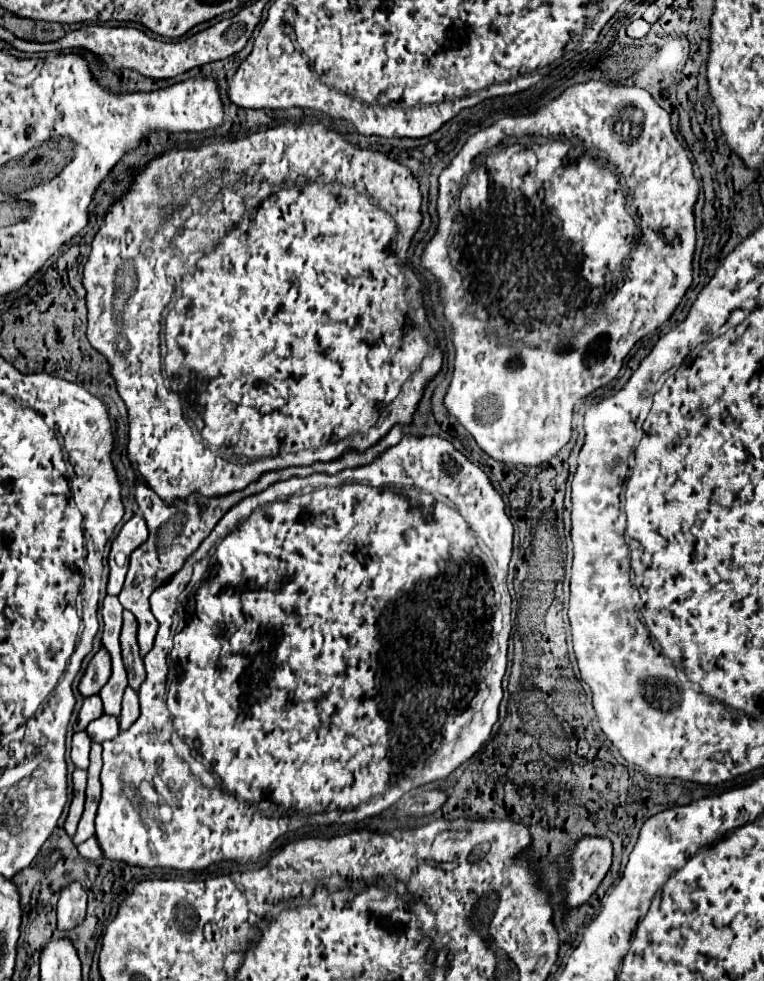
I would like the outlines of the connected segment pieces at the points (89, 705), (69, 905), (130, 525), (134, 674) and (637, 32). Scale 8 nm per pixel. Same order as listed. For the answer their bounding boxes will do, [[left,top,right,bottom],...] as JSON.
[[74,695,102,731],[58,883,86,931],[111,515,148,556],[120,611,144,689],[626,19,650,39]]

